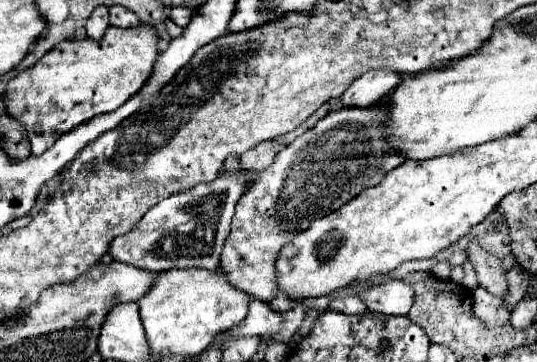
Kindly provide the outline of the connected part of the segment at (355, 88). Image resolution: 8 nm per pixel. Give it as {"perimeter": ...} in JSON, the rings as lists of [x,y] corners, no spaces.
{"perimeter":[[[385,68],[373,70],[357,78],[341,96],[341,102],[345,106],[373,106],[381,98],[385,98],[399,82],[403,76],[399,72],[389,72]]]}

